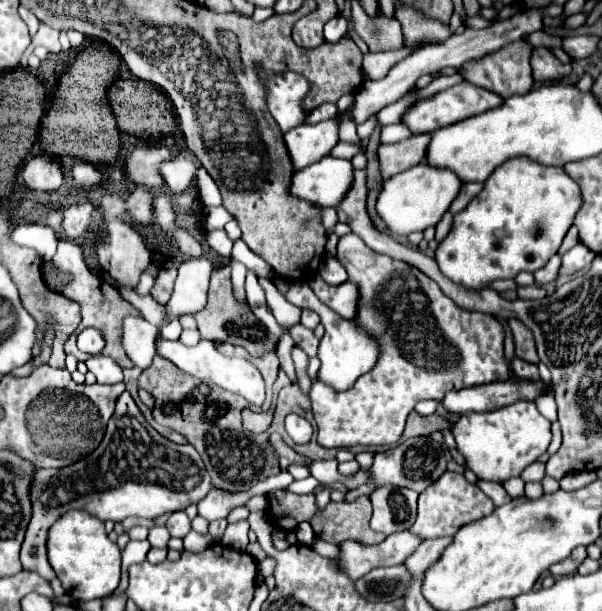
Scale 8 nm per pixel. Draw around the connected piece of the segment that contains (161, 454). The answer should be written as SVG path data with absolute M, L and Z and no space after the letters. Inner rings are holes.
M129 391L117 399L117 409L107 425L111 431L101 445L85 459L61 469L35 469L29 487L31 521L21 545L21 563L45 579L55 573L47 561L47 529L67 511L81 509L97 515L101 521L123 521L125 517L159 517L181 511L207 495L211 487L209 473L193 445L177 445L159 435L141 415Z

